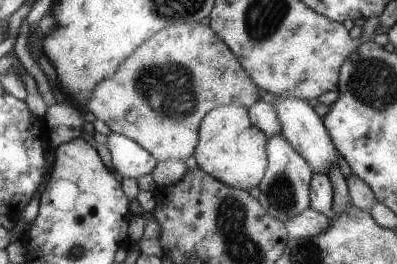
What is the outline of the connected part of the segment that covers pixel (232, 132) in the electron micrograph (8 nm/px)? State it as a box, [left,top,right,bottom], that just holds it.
[195,105,270,190]

